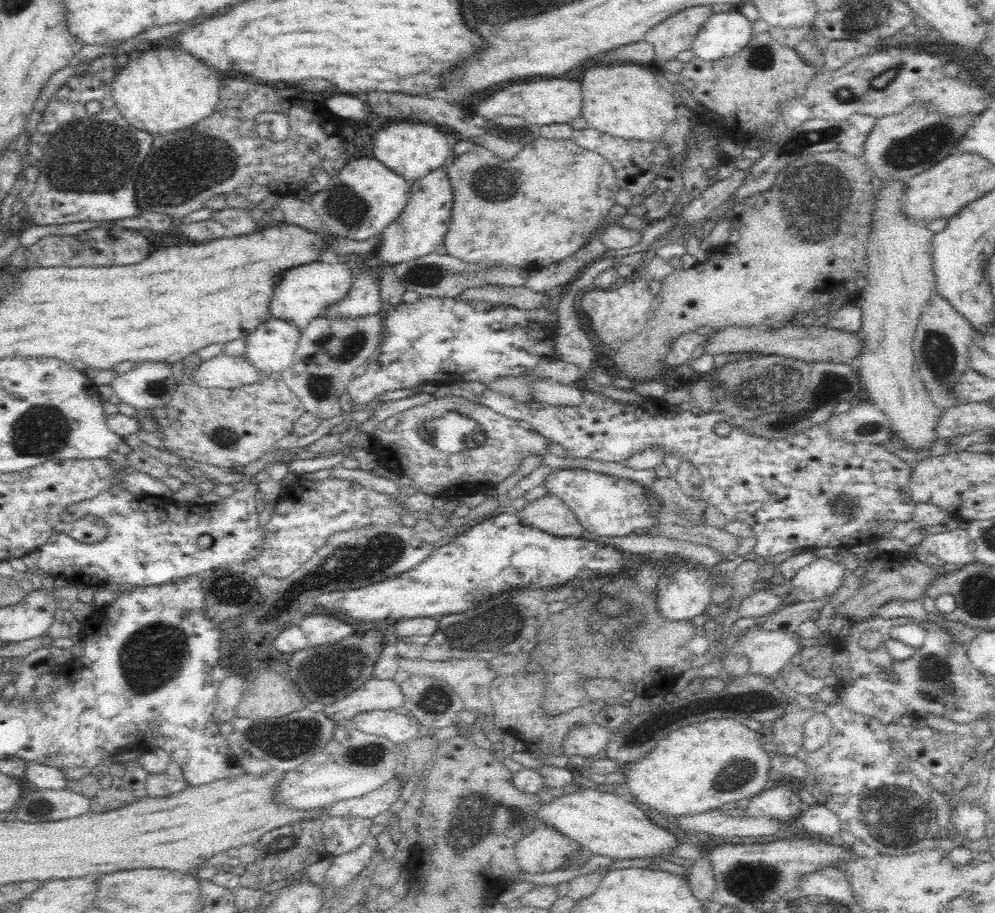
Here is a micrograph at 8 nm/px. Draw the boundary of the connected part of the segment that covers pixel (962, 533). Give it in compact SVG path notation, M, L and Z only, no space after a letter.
M950 525L945 532L927 534L921 545L944 562L964 565L976 561L973 552L968 549L968 542L966 529Z

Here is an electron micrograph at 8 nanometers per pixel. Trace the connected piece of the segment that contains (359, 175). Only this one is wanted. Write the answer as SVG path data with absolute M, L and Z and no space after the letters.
M375 158L348 160L329 184L313 194L310 205L332 236L356 241L379 238L396 221L412 196L411 183Z

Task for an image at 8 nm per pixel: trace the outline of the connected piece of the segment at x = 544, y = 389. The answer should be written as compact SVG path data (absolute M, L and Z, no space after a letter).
M534 379L531 382L530 395L533 395L538 402L552 406L578 406L583 401L583 394L576 387L548 379Z

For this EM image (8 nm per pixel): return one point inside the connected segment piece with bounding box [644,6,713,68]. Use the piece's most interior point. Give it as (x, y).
(675, 34)

